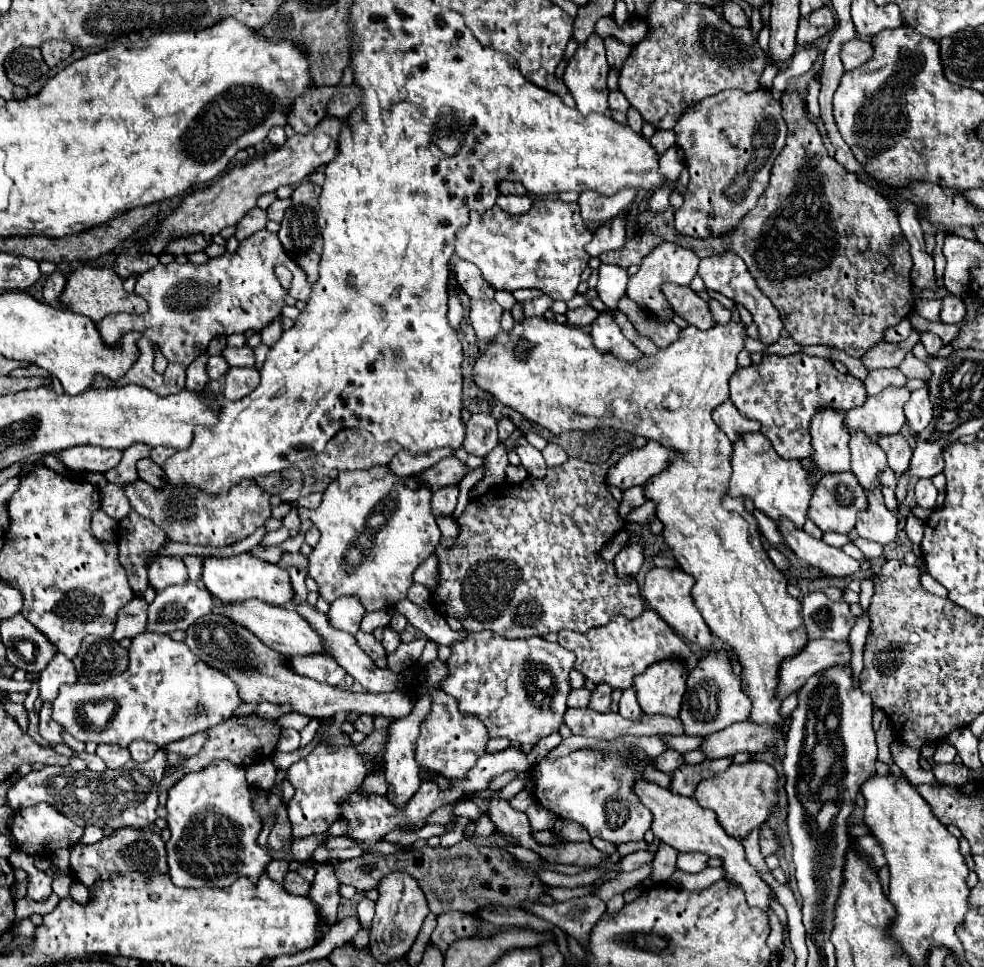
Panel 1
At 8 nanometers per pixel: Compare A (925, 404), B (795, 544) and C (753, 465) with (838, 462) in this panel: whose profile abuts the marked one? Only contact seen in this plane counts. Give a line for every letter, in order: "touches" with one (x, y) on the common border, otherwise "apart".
A: apart
B: apart
C: touches (811, 477)

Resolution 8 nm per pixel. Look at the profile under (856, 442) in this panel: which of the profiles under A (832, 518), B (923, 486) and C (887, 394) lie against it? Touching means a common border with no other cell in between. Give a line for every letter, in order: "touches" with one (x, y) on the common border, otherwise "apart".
A: touches (856, 478)
B: apart
C: touches (864, 431)

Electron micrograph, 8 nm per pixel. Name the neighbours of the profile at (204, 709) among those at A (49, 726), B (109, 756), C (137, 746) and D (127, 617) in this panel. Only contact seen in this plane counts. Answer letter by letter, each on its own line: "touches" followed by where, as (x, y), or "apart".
A: touches (54, 719)
B: touches (113, 743)
C: touches (144, 740)
D: touches (138, 634)

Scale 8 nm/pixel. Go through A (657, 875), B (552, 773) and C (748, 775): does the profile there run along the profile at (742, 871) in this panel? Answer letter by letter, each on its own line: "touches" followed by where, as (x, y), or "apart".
A: touches (670, 845)
B: touches (642, 802)
C: touches (716, 820)

